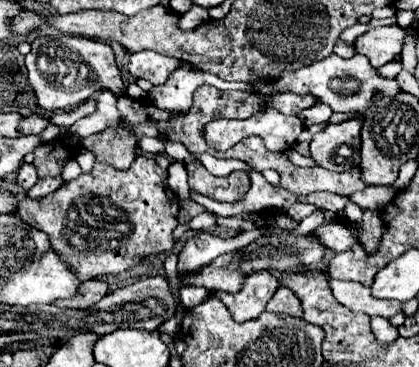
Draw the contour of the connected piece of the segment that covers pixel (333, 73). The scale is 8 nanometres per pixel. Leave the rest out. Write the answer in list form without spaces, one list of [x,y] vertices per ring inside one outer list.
[[[331,54],[325,60],[313,62],[305,68],[299,68],[295,72],[283,74],[279,80],[257,80],[251,84],[255,92],[265,94],[265,96],[275,96],[281,92],[295,92],[295,94],[313,94],[319,98],[319,102],[327,104],[333,108],[333,112],[351,112],[357,116],[365,116],[367,110],[371,108],[375,98],[393,98],[395,94],[401,92],[401,86],[397,80],[383,78],[377,68],[369,64],[369,60],[363,54],[355,54],[353,58],[345,60],[337,54]]]

